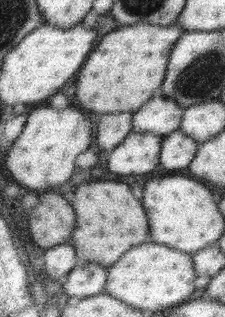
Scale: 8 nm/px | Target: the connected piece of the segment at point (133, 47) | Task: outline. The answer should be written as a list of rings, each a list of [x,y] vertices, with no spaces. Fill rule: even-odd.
[[[138,24],[106,33],[79,70],[76,106],[98,115],[135,113],[159,91],[167,71],[168,54],[184,32],[178,25]]]

